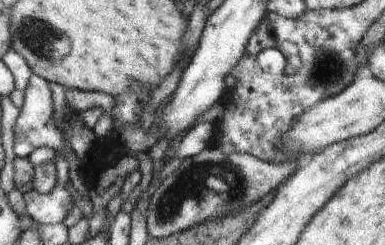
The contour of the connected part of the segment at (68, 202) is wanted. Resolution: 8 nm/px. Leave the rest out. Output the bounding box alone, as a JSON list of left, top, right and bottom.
[23,178,73,225]

